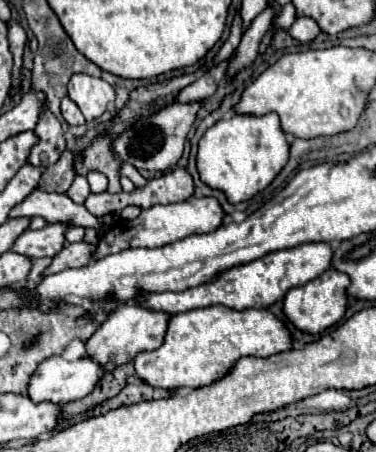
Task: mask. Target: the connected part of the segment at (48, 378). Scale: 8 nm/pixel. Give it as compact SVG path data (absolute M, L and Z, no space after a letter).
M51 356L47 358L43 364L39 364L39 368L35 370L35 376L31 376L29 382L29 396L35 402L57 402L57 404L65 404L65 402L73 402L79 398L85 398L87 394L93 392L93 388L99 382L101 374L101 366L93 360L93 358L79 358L75 362L67 362L61 356Z

